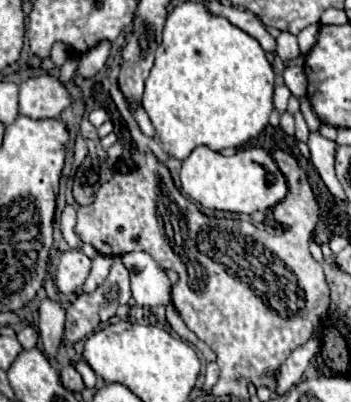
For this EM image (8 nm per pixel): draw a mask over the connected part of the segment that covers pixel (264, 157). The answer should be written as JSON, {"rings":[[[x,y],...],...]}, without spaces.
{"rings":[[[198,146],[182,162],[180,182],[190,200],[202,204],[204,208],[240,214],[270,210],[288,194],[284,174],[278,170],[272,156],[262,148],[242,148],[232,156],[222,156],[220,152],[214,152],[206,146]]]}

